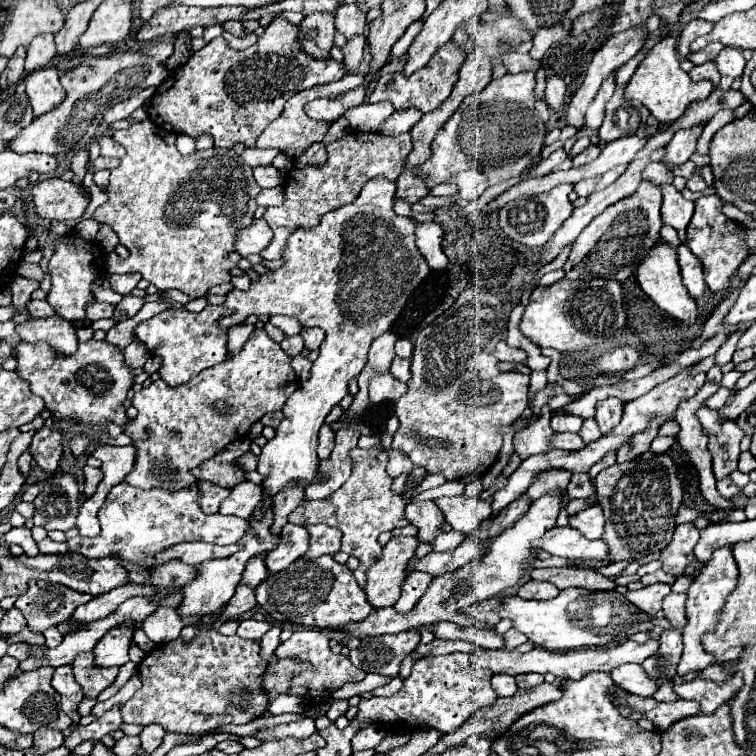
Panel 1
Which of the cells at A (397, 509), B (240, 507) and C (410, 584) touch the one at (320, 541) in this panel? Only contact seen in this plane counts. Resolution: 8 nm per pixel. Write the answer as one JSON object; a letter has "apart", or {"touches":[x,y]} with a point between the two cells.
{"A":{"touches":[330,525]},"B":"apart","C":"apart"}

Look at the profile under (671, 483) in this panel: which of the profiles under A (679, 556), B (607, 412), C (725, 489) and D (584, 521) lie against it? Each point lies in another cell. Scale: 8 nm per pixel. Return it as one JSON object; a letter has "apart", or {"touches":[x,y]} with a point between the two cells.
{"A":{"touches":[672,537]},"B":"apart","C":"apart","D":{"touches":[604,518]}}

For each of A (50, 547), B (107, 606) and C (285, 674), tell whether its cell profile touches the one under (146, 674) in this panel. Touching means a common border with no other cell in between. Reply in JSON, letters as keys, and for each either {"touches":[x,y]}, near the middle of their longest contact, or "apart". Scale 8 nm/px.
{"A":"apart","B":"apart","C":{"touches":[263,683]}}

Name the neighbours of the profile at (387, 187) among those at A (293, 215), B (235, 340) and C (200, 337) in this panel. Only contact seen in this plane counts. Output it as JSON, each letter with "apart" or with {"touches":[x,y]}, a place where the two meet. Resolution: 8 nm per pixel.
{"A":{"touches":[337,208]},"B":{"touches":[236,324]},"C":{"touches":[225,316]}}

